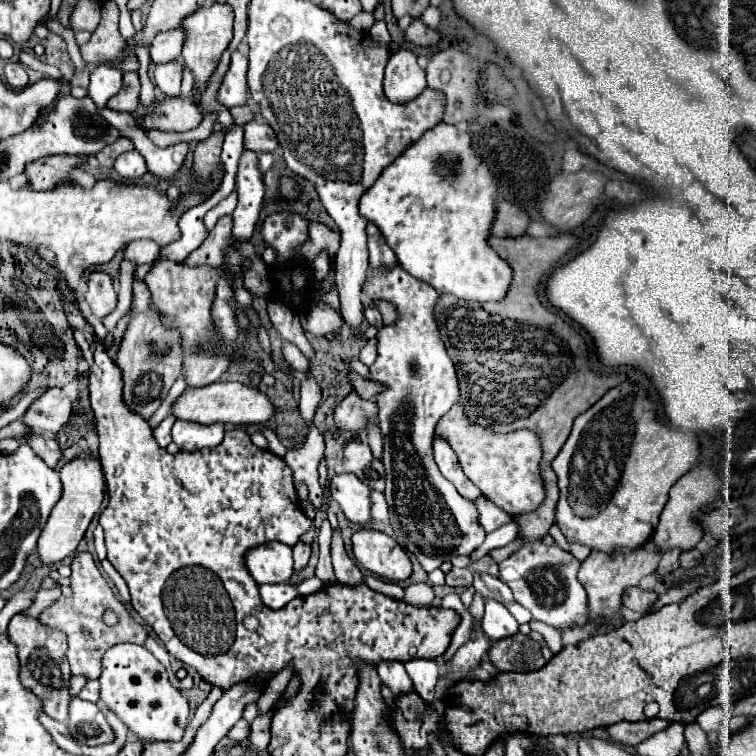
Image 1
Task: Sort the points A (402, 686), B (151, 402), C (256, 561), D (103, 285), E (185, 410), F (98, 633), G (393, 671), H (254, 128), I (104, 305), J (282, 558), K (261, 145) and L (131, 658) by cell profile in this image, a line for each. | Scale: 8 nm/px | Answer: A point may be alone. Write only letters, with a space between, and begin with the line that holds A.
A G
B
C J
D I
E
F
H K
L

